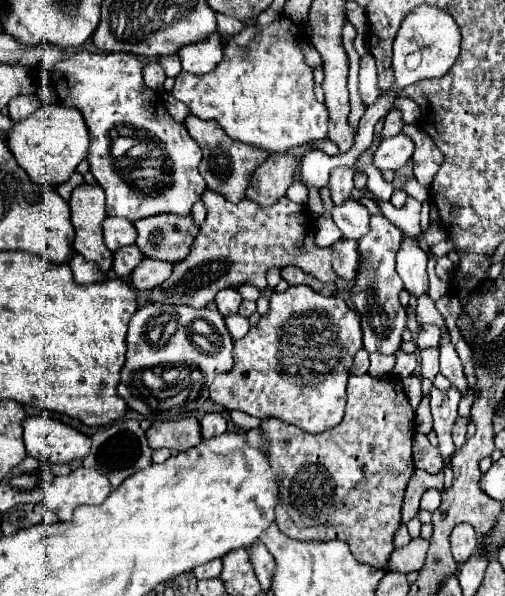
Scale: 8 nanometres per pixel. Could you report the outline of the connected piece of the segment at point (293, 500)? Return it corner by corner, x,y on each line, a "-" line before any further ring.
351,374
349,384
347,384
347,408
345,408
343,422
339,426
335,426
333,430
327,430
323,434
307,434
305,430
301,430
301,428
297,428
297,426
293,426
289,422
277,420
277,418
263,418
261,420
261,432
263,432
263,442
267,444
263,452
269,456
269,464
271,464
273,472
275,472
275,476
277,476
279,500
277,500
277,508
275,508
275,522
281,528
281,532
285,532
287,536
293,536
297,540
317,540
317,542
341,540
351,548
353,556
359,562
371,564
375,568
383,568
385,560
389,558
389,554
393,550
393,534
401,524
401,504
403,504
405,488
407,488
409,478
415,472
413,458
411,458
411,442
413,442
413,436
415,436
415,410
409,404
409,398
407,398
407,394
405,394
405,390
401,386
401,380
397,376
375,378
371,374
363,374
363,376

